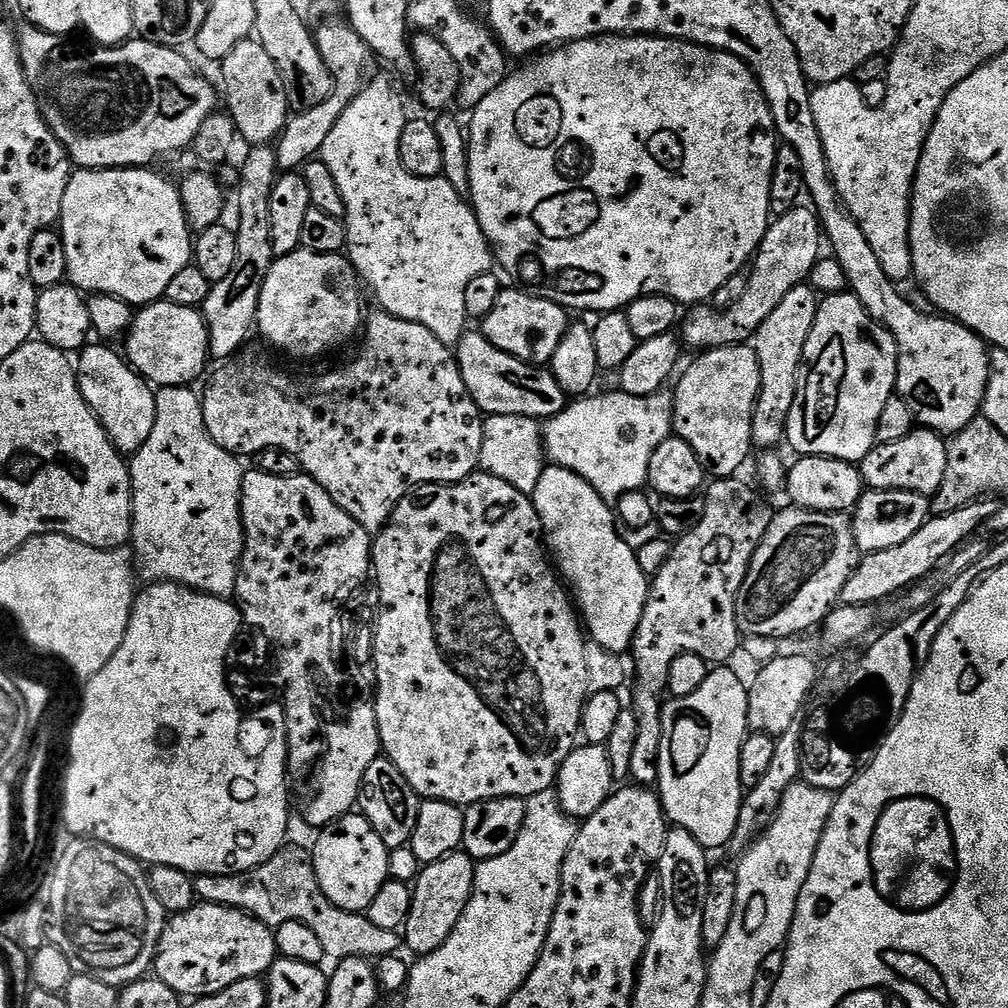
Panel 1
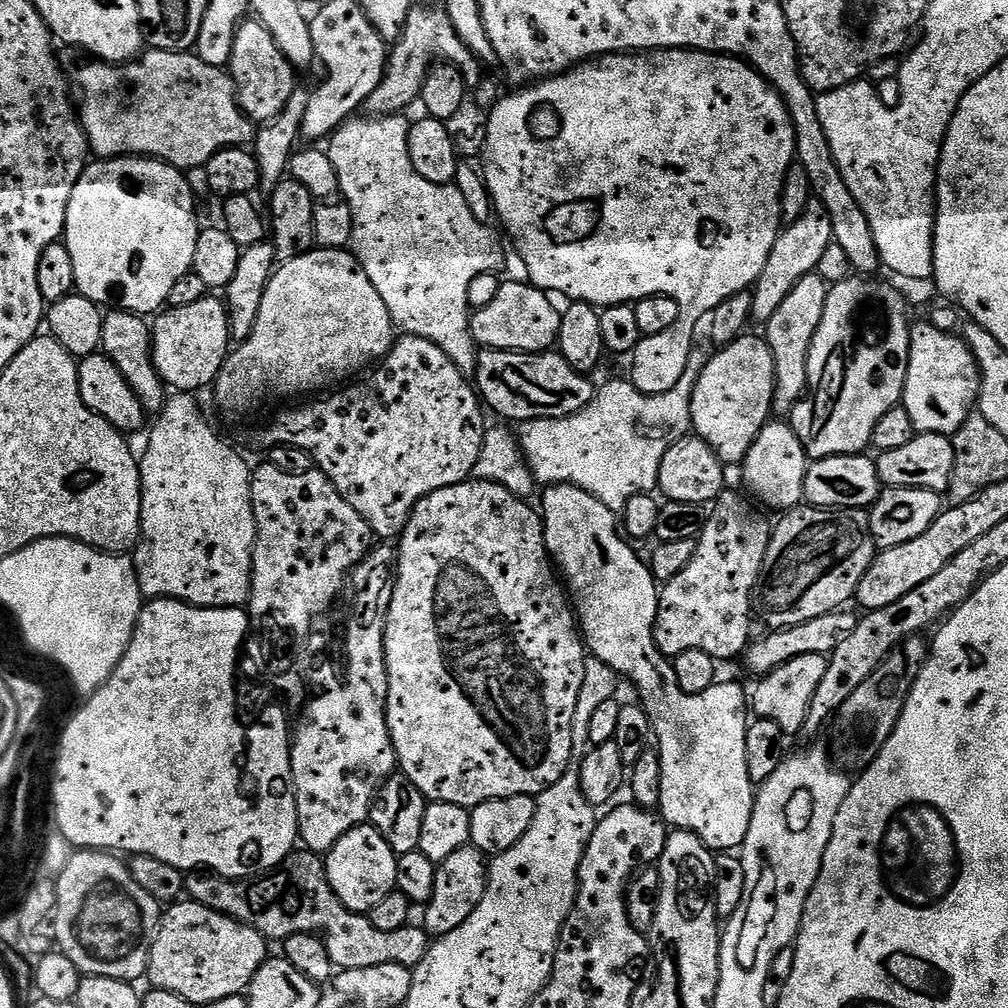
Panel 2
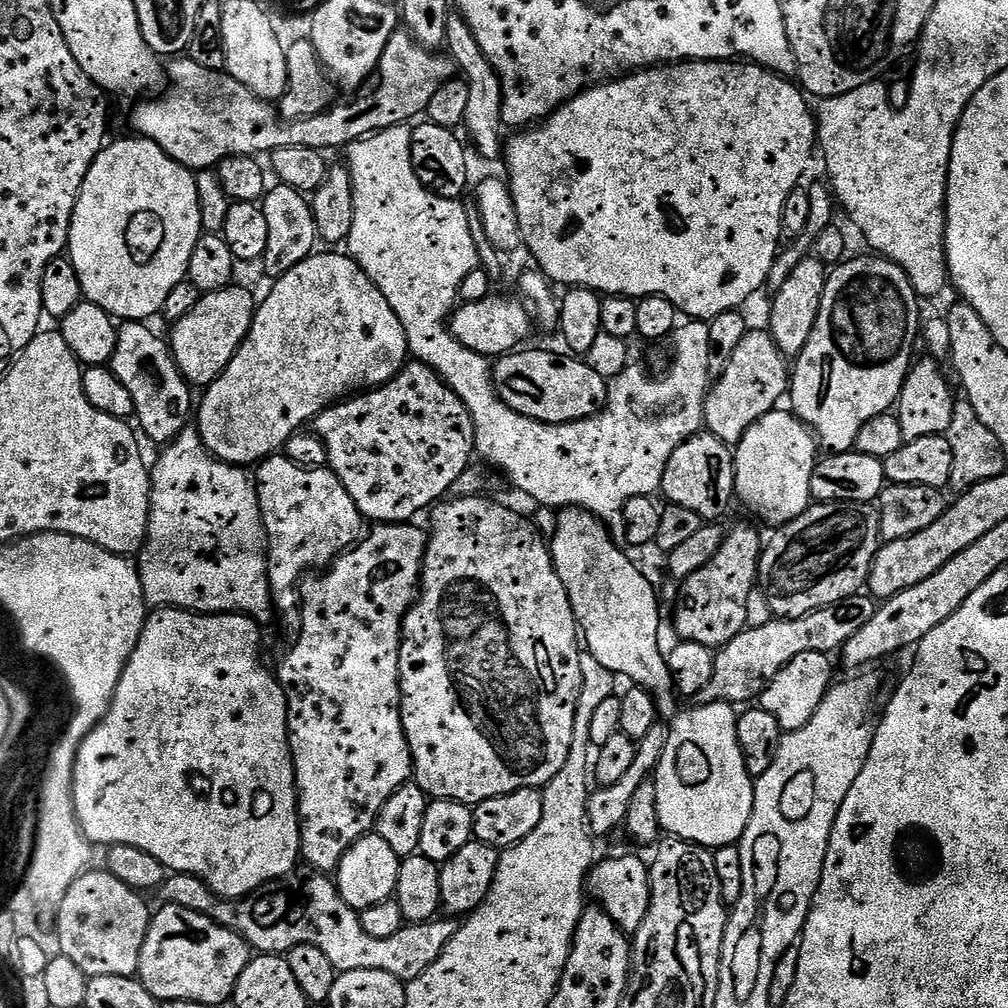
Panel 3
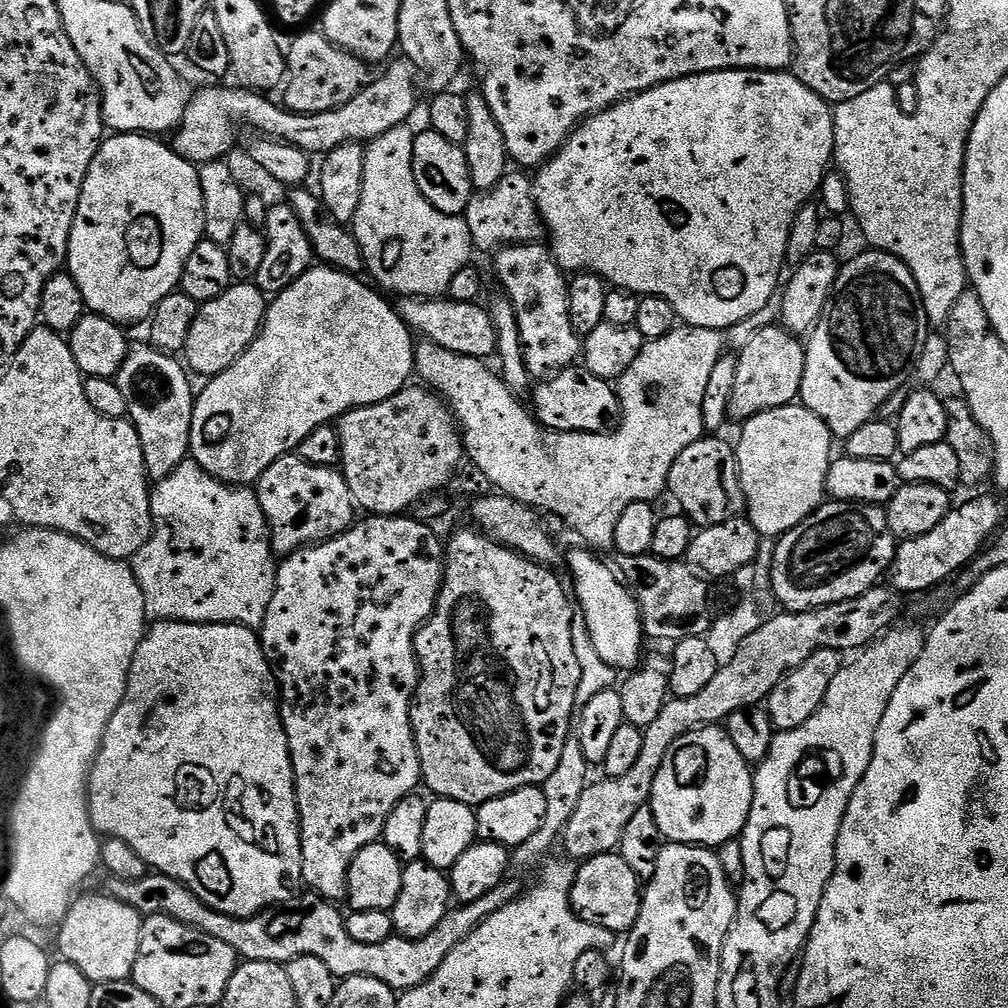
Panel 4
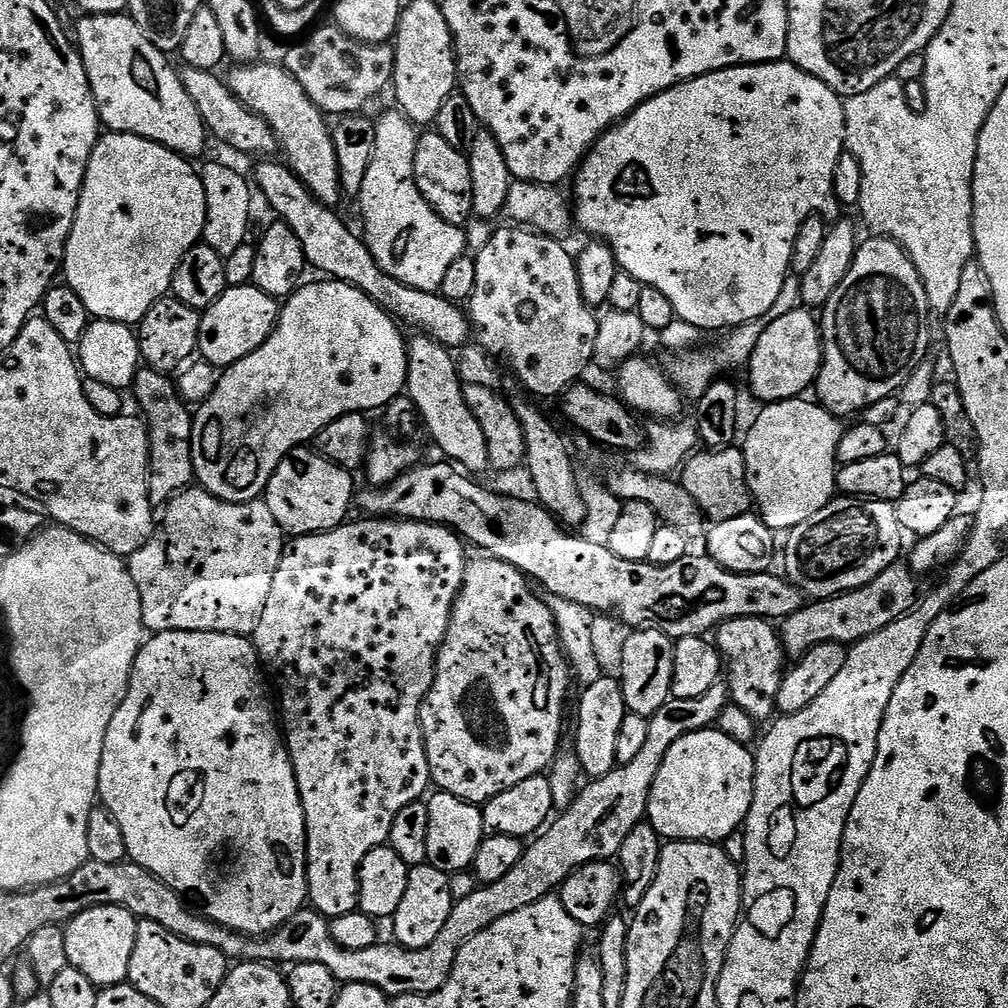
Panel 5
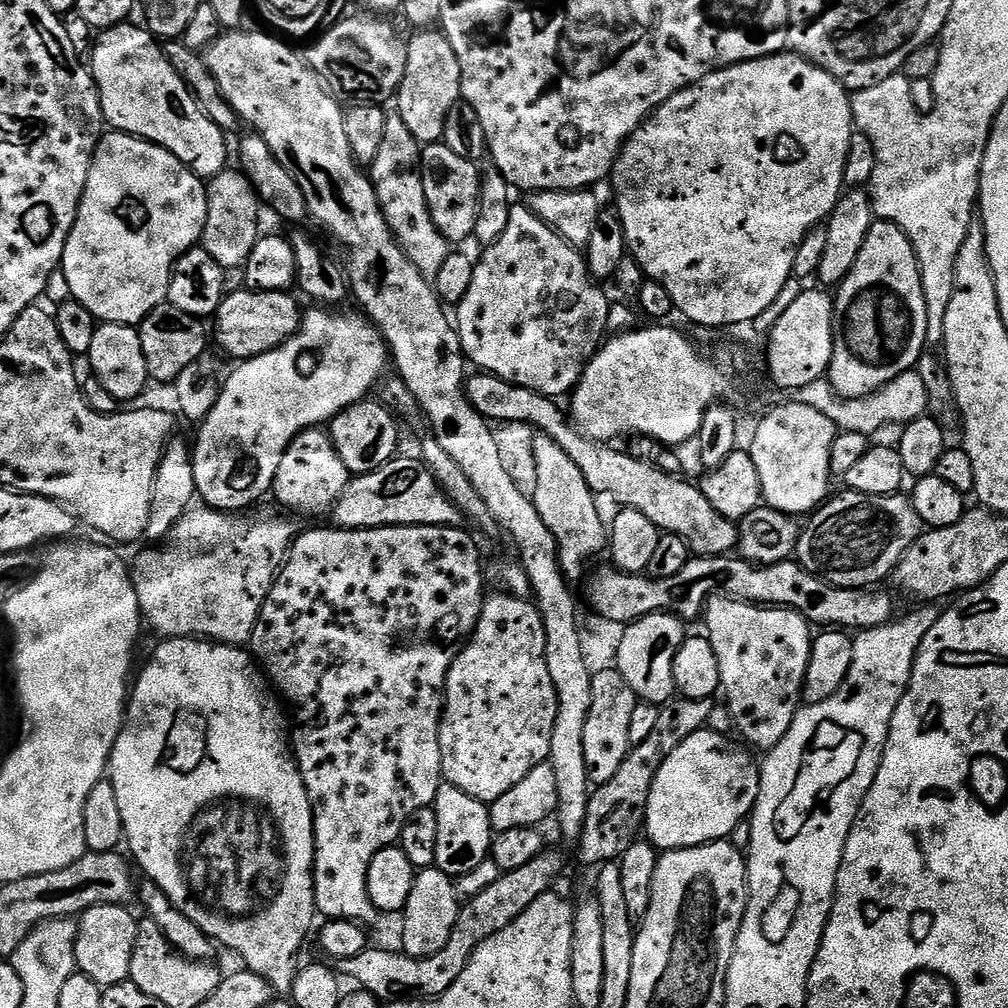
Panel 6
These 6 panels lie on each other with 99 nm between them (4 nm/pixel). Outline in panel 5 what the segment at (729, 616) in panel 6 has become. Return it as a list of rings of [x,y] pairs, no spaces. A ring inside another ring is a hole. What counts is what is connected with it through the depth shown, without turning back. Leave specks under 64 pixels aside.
[[[758,616],[727,620],[715,633],[714,643],[726,665],[726,682],[731,703],[746,710],[746,714],[753,716],[757,722],[768,719],[771,721],[786,673],[786,653],[777,625],[761,620]]]

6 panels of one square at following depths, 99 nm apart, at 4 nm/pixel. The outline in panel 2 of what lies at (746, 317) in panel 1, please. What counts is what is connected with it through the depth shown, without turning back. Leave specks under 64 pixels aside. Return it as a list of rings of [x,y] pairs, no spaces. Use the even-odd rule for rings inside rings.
[[[814,198],[806,206],[802,218],[787,225],[774,242],[774,250],[770,250],[770,258],[752,292],[752,320],[767,322],[774,314],[774,310],[782,306],[786,294],[790,294],[790,290],[798,286],[800,279],[816,270],[826,246],[830,246],[833,242],[830,214],[826,214],[826,206],[822,206],[822,202]]]

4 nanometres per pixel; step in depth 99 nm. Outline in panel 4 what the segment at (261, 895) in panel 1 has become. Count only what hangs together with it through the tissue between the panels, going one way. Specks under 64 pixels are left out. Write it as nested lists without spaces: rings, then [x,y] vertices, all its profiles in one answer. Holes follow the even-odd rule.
[[[149,874],[137,880],[107,881],[107,895],[118,902],[126,902],[141,917],[169,916],[186,926],[194,926],[194,930],[202,930],[202,934],[210,934],[210,938],[218,938],[226,942],[236,952],[237,957],[258,962],[274,962],[287,966],[291,960],[299,956],[313,956],[326,962],[330,974],[337,978],[346,976],[365,976],[378,978],[378,982],[386,982],[386,986],[396,989],[397,993],[408,992],[414,987],[428,983],[428,979],[436,973],[438,966],[446,962],[446,954],[458,946],[472,933],[490,914],[494,914],[521,895],[522,887],[513,878],[506,878],[490,894],[482,894],[478,902],[460,904],[444,915],[442,922],[426,938],[408,940],[404,936],[393,935],[386,942],[378,942],[378,946],[365,946],[362,942],[354,942],[346,930],[345,913],[339,912],[337,905],[324,900],[315,894],[301,894],[290,904],[265,908],[257,916],[231,916],[214,910],[214,906],[206,906],[198,894],[194,894],[182,882],[169,876]]]

